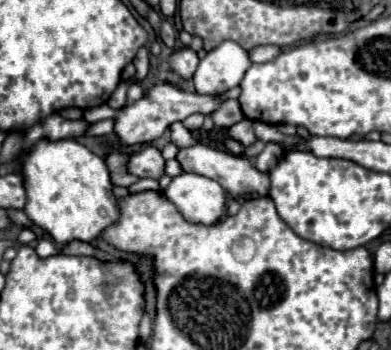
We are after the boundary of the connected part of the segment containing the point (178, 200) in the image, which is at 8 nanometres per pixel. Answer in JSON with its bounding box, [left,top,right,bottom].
[163,172,227,224]

